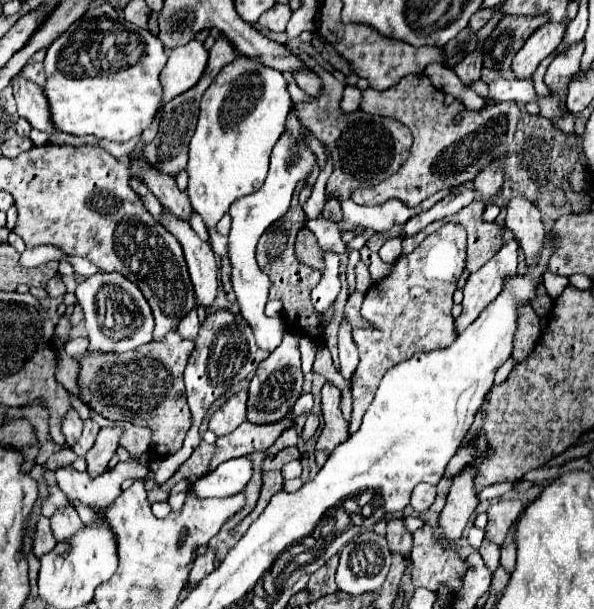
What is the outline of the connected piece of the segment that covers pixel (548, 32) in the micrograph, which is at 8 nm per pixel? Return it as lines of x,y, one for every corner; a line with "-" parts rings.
545,23
541,25
523,45
523,49
517,51
517,55
513,57
511,69
515,73
517,79
529,79
535,69
539,67
539,63
549,57
557,45
561,43
565,33
565,25
559,23

